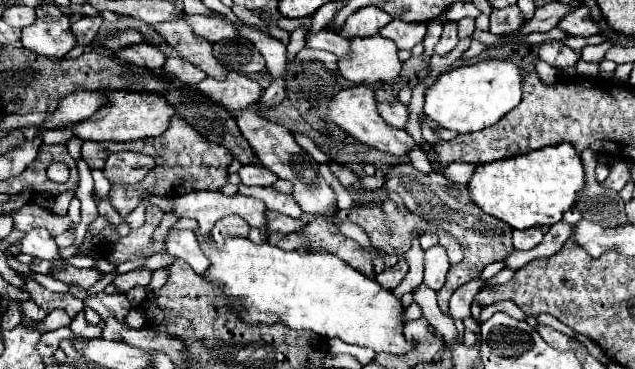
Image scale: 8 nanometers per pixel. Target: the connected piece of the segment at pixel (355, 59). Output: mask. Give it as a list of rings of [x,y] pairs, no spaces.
[[[383,36],[351,40],[351,54],[339,58],[341,76],[353,84],[383,84],[399,78],[401,60],[395,44]]]

